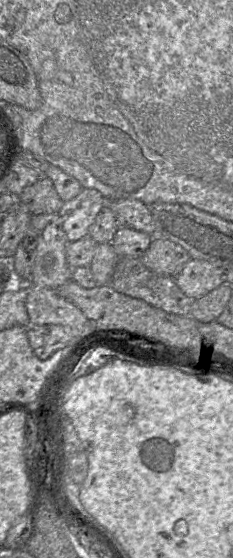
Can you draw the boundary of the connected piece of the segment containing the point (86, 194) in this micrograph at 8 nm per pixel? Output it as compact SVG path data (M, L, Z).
M82 188L73 199L64 202L58 212L68 242L77 241L88 234L97 214L106 206L106 199L94 189Z

